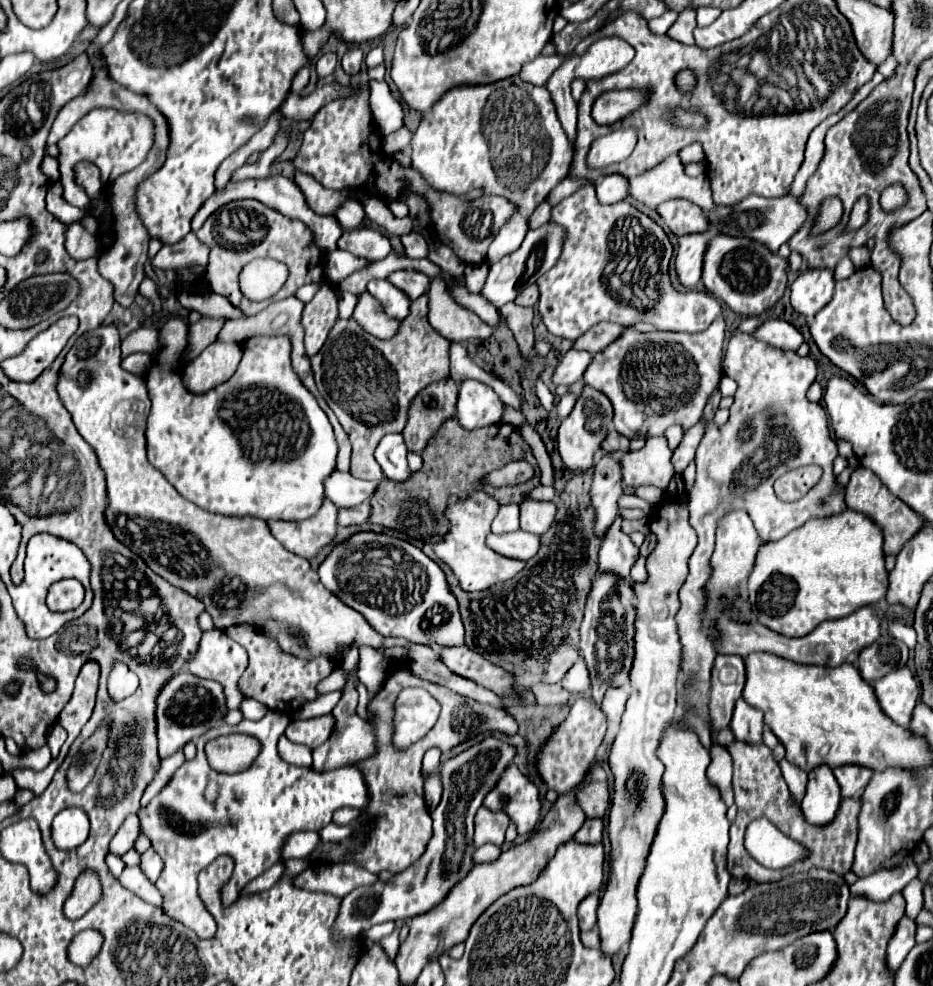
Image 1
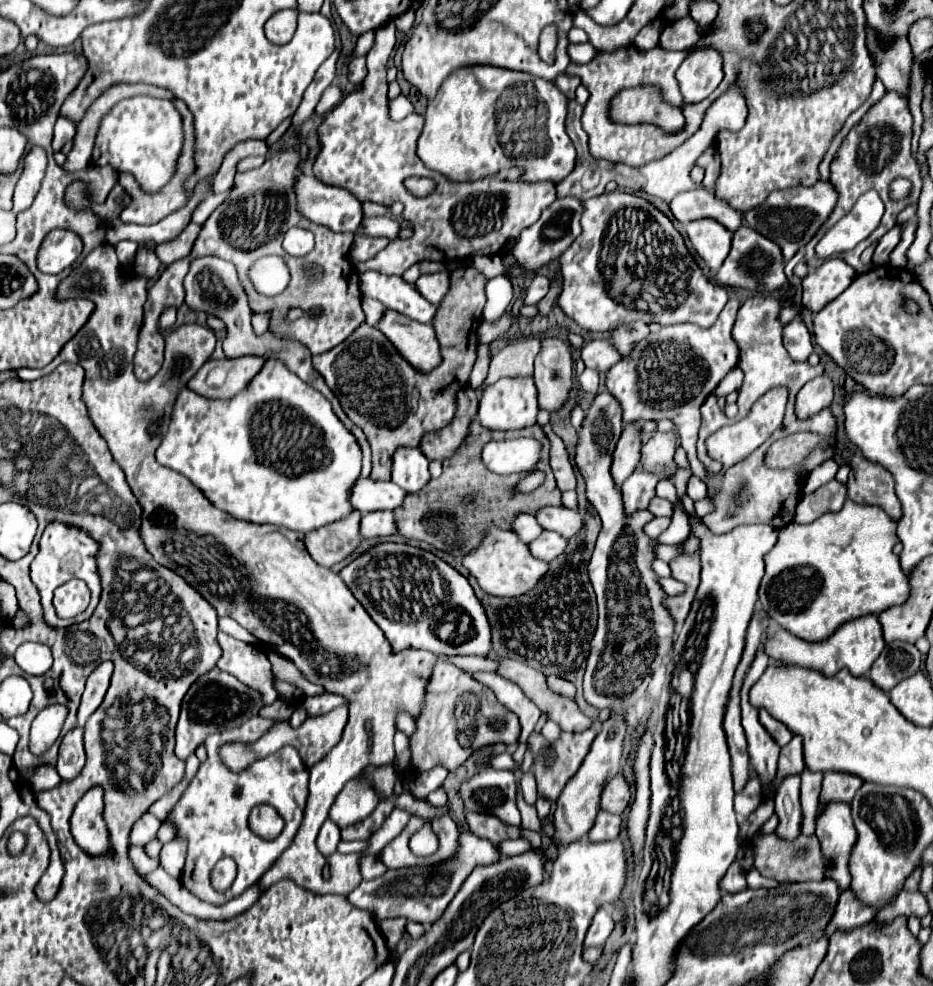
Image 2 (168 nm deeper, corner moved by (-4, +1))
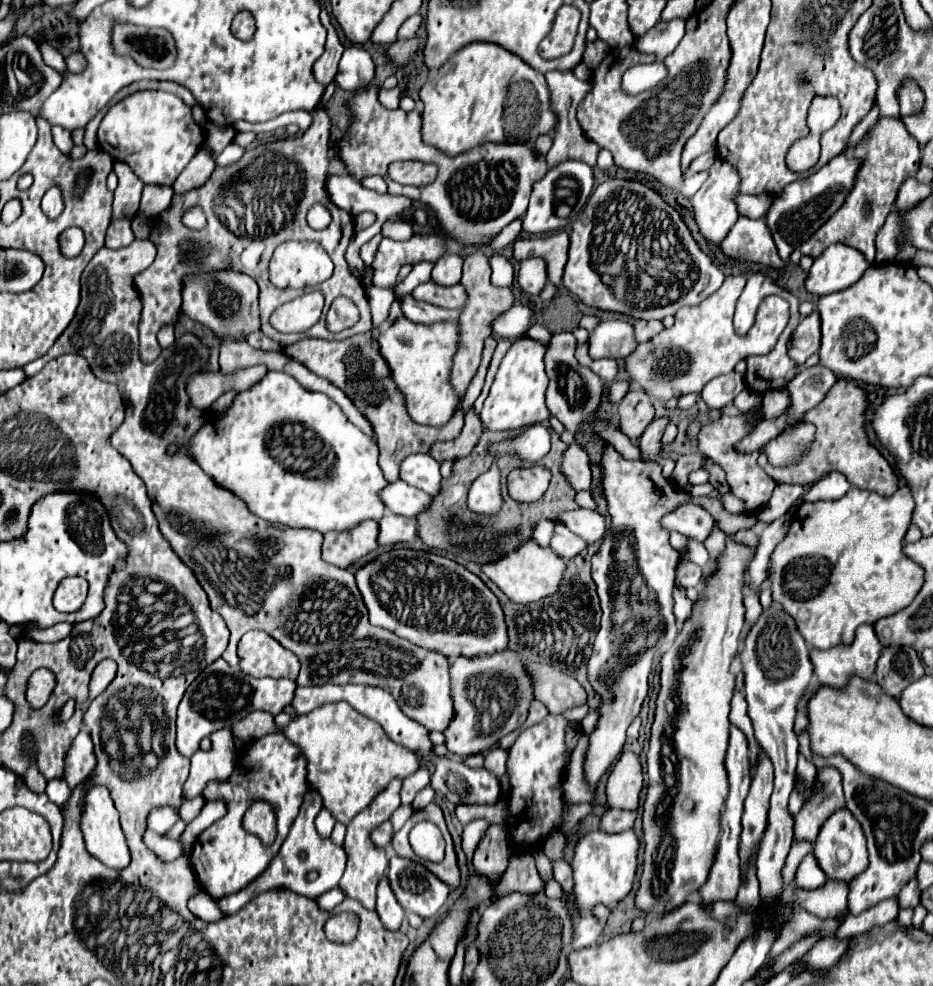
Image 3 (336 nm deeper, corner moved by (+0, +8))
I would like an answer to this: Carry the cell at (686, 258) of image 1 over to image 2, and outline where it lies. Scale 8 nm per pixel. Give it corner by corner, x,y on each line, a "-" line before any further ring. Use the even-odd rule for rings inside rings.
716,219
690,221
686,225
686,231
694,249
706,261
706,265
710,267
710,273
714,275
730,253
732,233
724,229
724,225
720,225

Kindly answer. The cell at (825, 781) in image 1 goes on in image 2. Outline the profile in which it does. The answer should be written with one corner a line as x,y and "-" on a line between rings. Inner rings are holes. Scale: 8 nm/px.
846,803
826,805
820,819
816,821
815,835
820,841
824,857
832,858
834,862
830,869
826,869
826,877
834,879
840,885
840,889
848,889
851,885
848,859
857,840
856,827
850,817
850,805

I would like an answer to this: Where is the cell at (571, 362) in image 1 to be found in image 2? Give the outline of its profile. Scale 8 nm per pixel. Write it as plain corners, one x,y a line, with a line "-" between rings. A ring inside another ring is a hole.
594,339
582,347
582,359
586,367
596,369
600,373
606,373
616,361
620,361
618,349
610,343
610,339

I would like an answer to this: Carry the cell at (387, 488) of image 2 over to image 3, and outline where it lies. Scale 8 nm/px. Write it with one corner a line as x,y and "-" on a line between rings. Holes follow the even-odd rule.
402,480
386,484
380,490
380,500
394,514
408,516
408,518
414,518
416,514
424,512
426,506
430,504
430,496
428,494
424,494
418,488
412,488
410,484
406,484

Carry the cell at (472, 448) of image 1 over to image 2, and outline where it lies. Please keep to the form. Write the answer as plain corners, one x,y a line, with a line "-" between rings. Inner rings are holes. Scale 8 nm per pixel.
476,419
470,425
470,435
468,439
458,447
456,455
452,459
446,459
444,465
444,473
438,481
430,481
420,493
410,493
404,501
402,507
398,507
394,511
396,521
398,521
398,531
400,535
408,537
408,539
416,539
416,541
426,541
436,549
444,549
446,553
456,553
456,555
466,555
472,549
476,549
476,545
480,545
480,541
486,537
488,527
496,525
500,529
508,529
512,531
512,521
516,519
516,515
520,513
528,513
528,515
536,515
538,509
546,507
546,505
562,505
560,501
560,489
556,487
550,463
548,463
548,451
550,451
550,441
546,439
544,431
540,425
532,425
528,429
516,431
516,433
528,433
528,437
534,437
538,441
542,441
544,449
542,449
542,461
538,463
538,469
546,475
544,481
544,493
518,493
514,489
514,485
520,481
520,477
502,477
502,475
492,475
492,471
488,471
480,459
482,447
494,439
494,431
484,429
-
464,497
472,497
472,503
464,503
-
428,509
430,509
430,517
428,517
-
446,531
446,535
444,535
-
446,543
446,547
444,547

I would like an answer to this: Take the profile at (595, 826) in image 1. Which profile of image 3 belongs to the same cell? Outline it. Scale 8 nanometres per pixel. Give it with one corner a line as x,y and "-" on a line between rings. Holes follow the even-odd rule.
608,808
604,816
600,818
600,830
602,832
624,832
634,826
634,820
636,820
636,812

